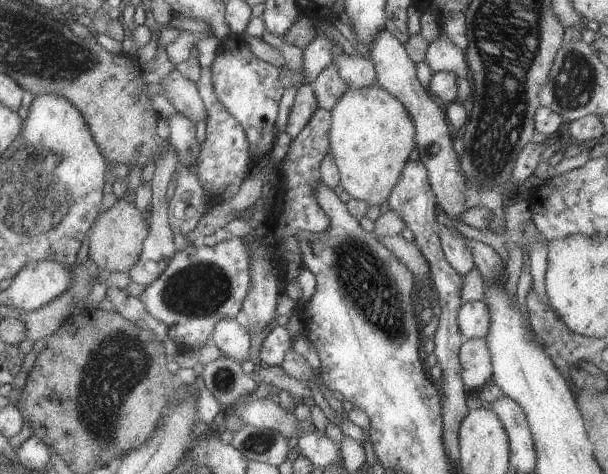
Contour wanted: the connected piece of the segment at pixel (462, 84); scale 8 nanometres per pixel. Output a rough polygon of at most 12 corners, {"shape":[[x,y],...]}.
{"shape":[[442,32],[427,44],[432,74],[456,77],[459,102],[470,96],[465,55]]}

